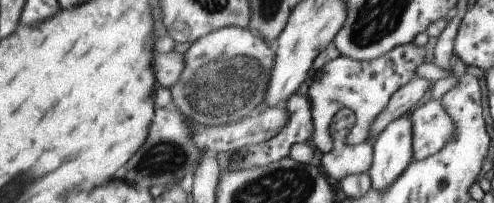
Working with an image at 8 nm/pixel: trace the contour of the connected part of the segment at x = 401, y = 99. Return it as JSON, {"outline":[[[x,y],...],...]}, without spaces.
{"outline":[[[414,76],[407,81],[407,84],[398,88],[389,97],[383,112],[372,122],[371,138],[375,138],[392,120],[402,114],[409,113],[417,104],[422,102],[427,97],[431,84],[432,82],[427,79]]]}

